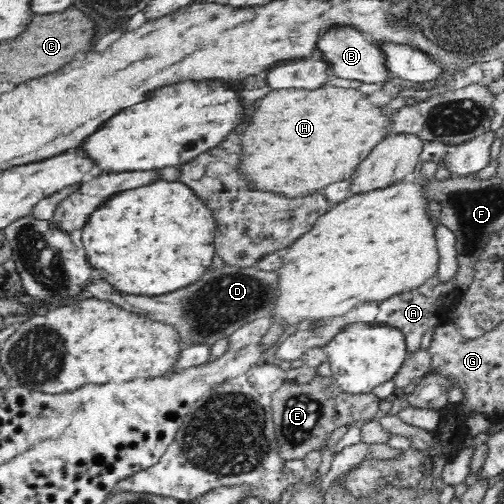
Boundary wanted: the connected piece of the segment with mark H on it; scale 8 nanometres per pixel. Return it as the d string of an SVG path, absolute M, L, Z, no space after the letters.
M324 86L316 90L303 88L272 89L258 102L250 118L250 126L242 136L244 170L256 182L259 190L274 191L287 198L299 198L321 192L332 182L346 182L353 177L354 168L370 156L393 133L393 115L374 106L368 95L354 88Z

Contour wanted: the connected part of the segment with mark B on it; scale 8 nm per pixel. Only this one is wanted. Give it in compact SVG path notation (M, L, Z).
M351 26L326 30L318 42L320 58L330 63L330 72L336 77L359 80L364 83L381 84L393 77L389 56L378 43L368 42L366 36Z

